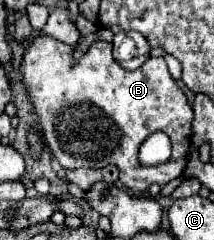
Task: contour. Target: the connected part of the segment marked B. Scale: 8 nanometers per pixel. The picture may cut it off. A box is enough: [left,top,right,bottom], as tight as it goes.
[23,36,193,192]

